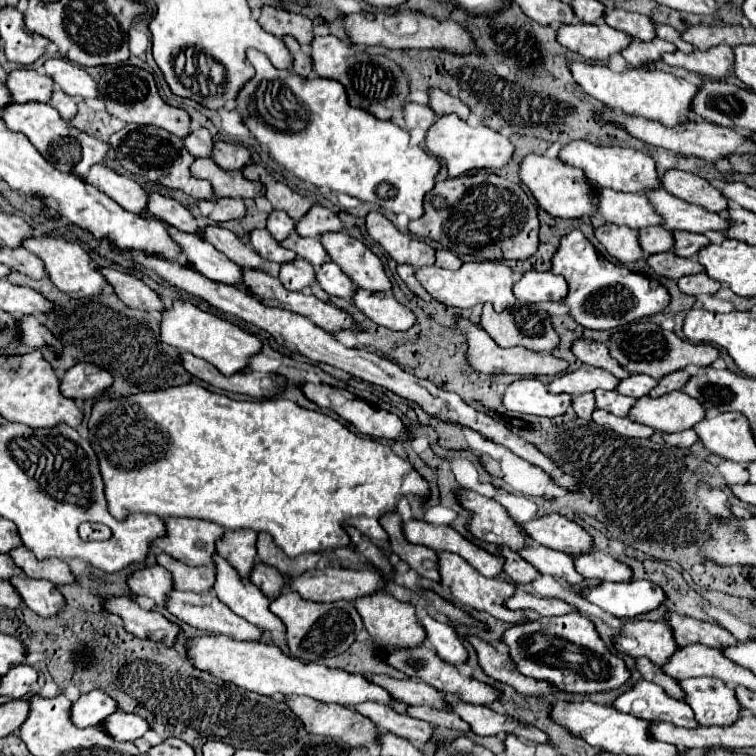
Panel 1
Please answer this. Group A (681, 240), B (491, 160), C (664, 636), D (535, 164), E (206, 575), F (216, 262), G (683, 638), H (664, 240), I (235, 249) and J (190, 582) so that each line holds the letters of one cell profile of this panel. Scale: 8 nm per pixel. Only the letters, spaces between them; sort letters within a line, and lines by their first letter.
A
B
C
D
E J
F
G
H
I

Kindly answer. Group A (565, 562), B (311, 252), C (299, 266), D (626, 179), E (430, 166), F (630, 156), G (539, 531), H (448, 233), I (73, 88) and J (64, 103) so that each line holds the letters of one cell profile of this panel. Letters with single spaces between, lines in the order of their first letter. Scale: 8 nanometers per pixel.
A
B
C
D F
E
G
H
I
J

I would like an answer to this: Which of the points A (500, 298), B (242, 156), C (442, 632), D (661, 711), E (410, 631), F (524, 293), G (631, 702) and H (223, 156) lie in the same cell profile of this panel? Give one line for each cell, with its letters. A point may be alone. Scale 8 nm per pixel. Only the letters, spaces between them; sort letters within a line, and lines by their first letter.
A
B H
C
D G
E
F

